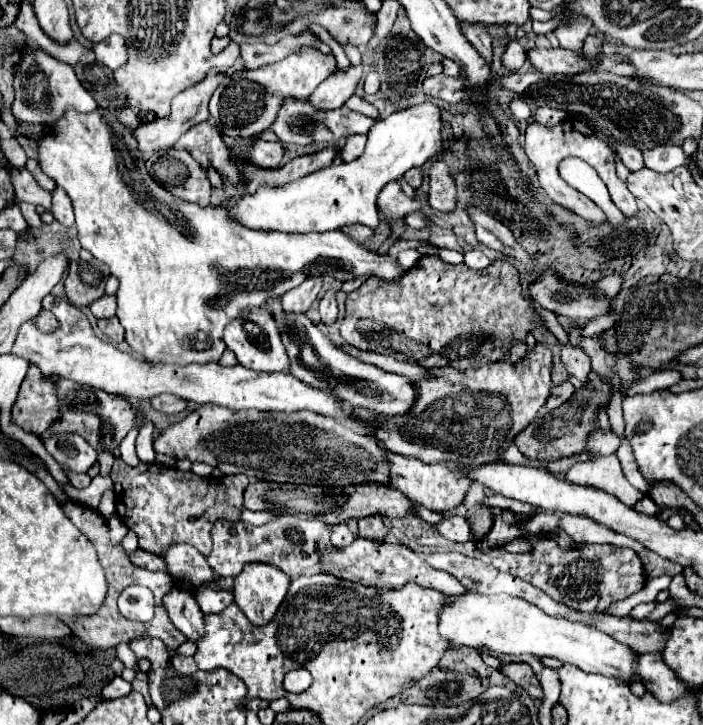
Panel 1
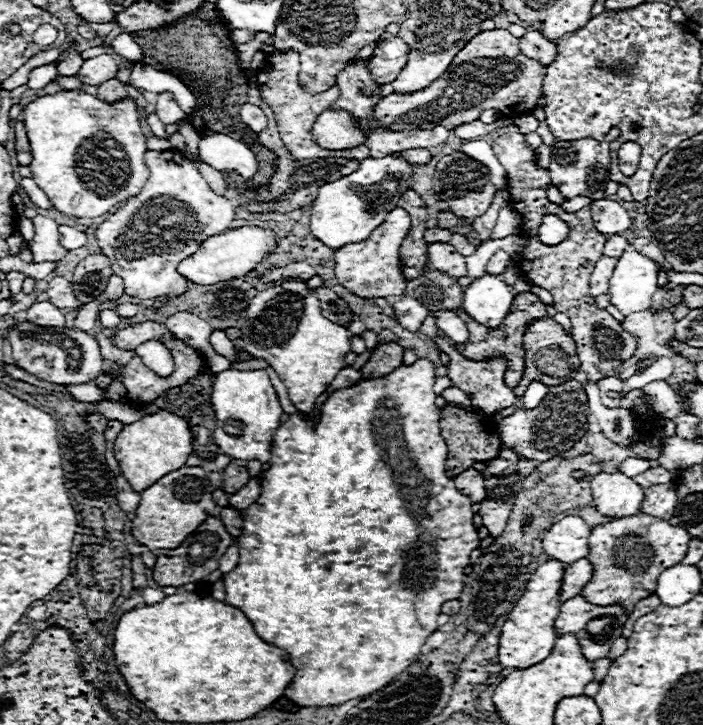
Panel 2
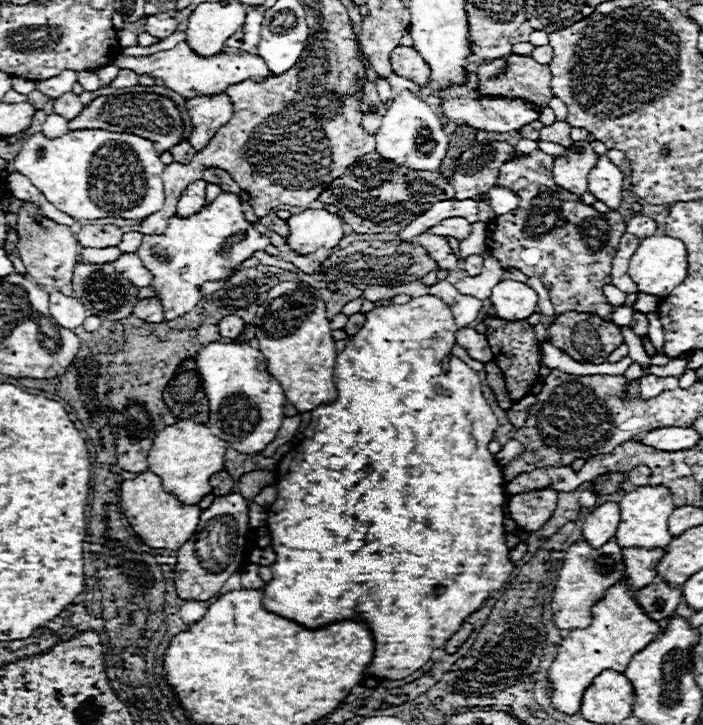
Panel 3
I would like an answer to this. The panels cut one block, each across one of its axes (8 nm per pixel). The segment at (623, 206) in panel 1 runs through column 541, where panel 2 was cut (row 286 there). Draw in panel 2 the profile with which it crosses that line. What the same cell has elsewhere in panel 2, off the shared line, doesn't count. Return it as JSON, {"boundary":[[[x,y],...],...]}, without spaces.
{"boundary":[[[148,150],[146,166],[150,170],[150,177],[147,182],[144,182],[140,194],[130,198],[128,202],[122,202],[120,208],[114,214],[110,214],[108,220],[104,220],[94,232],[102,254],[108,256],[112,264],[124,268],[124,272],[114,272],[114,274],[124,280],[124,292],[128,296],[136,296],[136,298],[180,296],[184,290],[188,290],[188,280],[176,272],[178,262],[192,256],[198,250],[198,246],[210,236],[230,228],[230,222],[236,218],[236,208],[232,200],[218,196],[208,186],[200,170],[194,164],[192,166],[190,164],[192,162],[188,162],[178,150],[164,150],[164,152]]]}

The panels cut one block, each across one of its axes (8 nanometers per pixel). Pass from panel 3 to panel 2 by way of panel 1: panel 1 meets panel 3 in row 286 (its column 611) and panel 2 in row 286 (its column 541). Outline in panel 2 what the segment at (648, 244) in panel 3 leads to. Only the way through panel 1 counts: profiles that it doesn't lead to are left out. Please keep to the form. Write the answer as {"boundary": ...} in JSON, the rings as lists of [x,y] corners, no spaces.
{"boundary":[[[634,248],[626,250],[610,278],[610,304],[616,306],[624,316],[650,308],[656,286],[658,268],[656,262],[642,256]]]}

